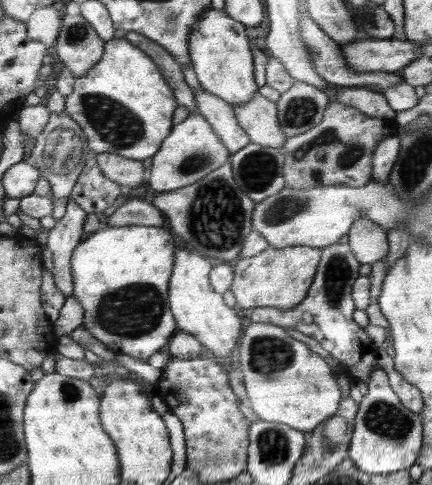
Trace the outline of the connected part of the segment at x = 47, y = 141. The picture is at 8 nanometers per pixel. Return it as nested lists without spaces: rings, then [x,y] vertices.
[[[51,112],[49,122],[33,139],[33,145],[30,148],[31,151],[28,152],[27,157],[39,168],[41,175],[49,182],[51,186],[49,195],[53,199],[70,197],[71,190],[85,162],[93,155],[89,149],[87,136],[79,124],[71,119],[66,112]]]

